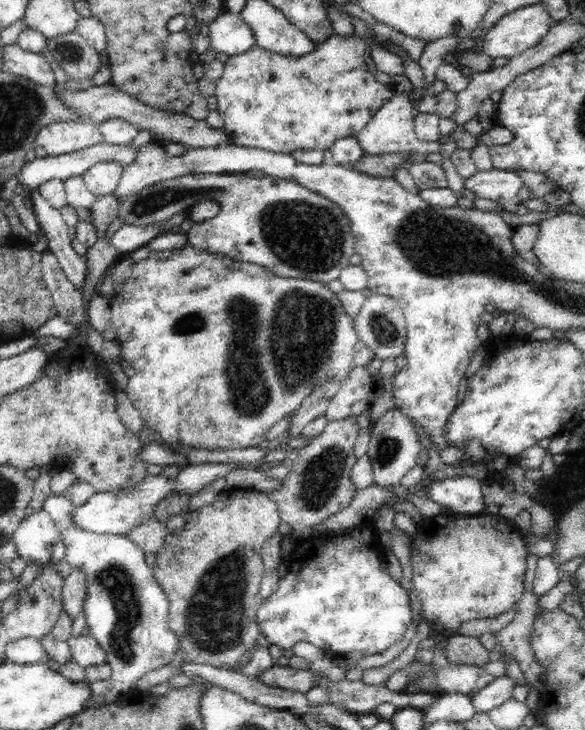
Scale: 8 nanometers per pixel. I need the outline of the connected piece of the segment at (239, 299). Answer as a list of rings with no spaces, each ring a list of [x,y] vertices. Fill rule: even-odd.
[[[189,242],[186,246],[174,248],[174,250],[151,251],[148,259],[134,265],[132,276],[111,302],[111,323],[116,329],[116,343],[120,345],[118,361],[124,374],[128,375],[126,390],[128,397],[134,407],[140,411],[145,424],[154,430],[165,444],[179,443],[182,446],[202,448],[202,450],[256,447],[269,428],[284,416],[292,415],[318,384],[324,384],[330,378],[330,374],[337,376],[341,384],[353,369],[352,360],[356,352],[354,348],[359,340],[355,332],[354,320],[348,316],[339,297],[326,283],[283,278],[256,264],[240,262],[195,249]]]

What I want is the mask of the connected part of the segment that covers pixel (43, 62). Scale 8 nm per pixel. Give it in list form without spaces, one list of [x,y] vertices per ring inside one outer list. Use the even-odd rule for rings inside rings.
[[[17,43],[2,45],[4,71],[23,76],[44,86],[56,84],[55,74],[42,53],[26,52]]]

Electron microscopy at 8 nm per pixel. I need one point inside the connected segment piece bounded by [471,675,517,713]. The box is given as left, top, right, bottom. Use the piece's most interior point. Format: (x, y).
(499, 689)

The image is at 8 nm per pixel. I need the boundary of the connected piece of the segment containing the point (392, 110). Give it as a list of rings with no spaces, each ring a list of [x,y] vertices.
[[[393,89],[393,95],[372,115],[363,129],[354,134],[364,149],[364,154],[386,155],[405,152],[415,159],[423,159],[430,152],[438,152],[440,150],[438,141],[424,142],[416,135],[413,127],[415,111],[415,101],[412,101],[410,95]]]

